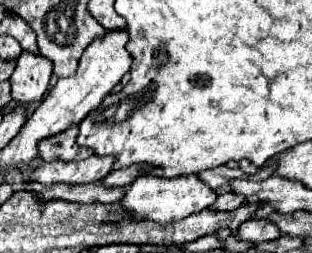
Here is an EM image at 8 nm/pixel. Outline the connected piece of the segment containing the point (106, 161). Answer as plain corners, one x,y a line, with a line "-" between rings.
91,155
83,161
53,161
53,163
39,163
33,171
31,179
39,183
93,183
103,179
115,165
113,155

